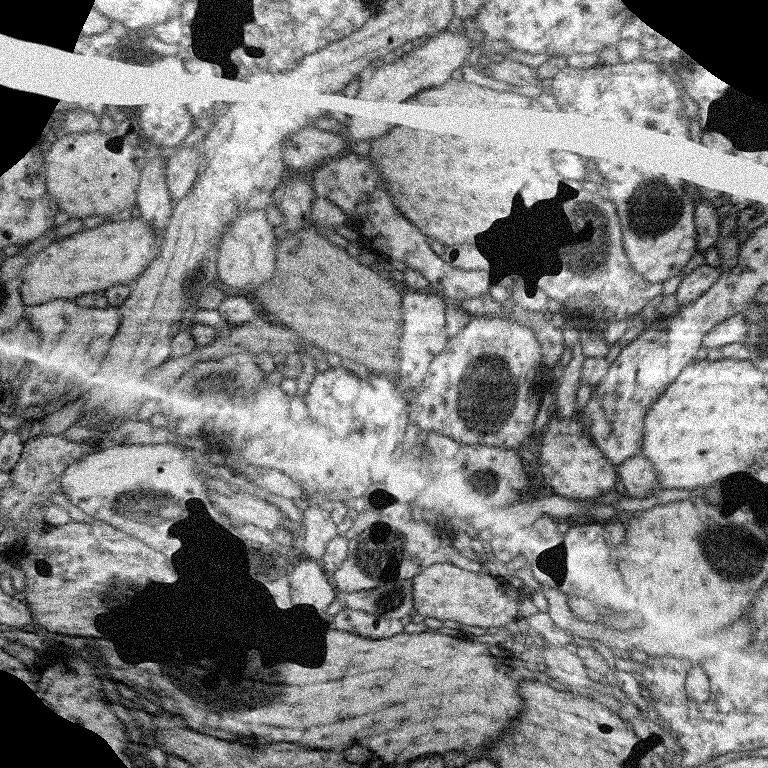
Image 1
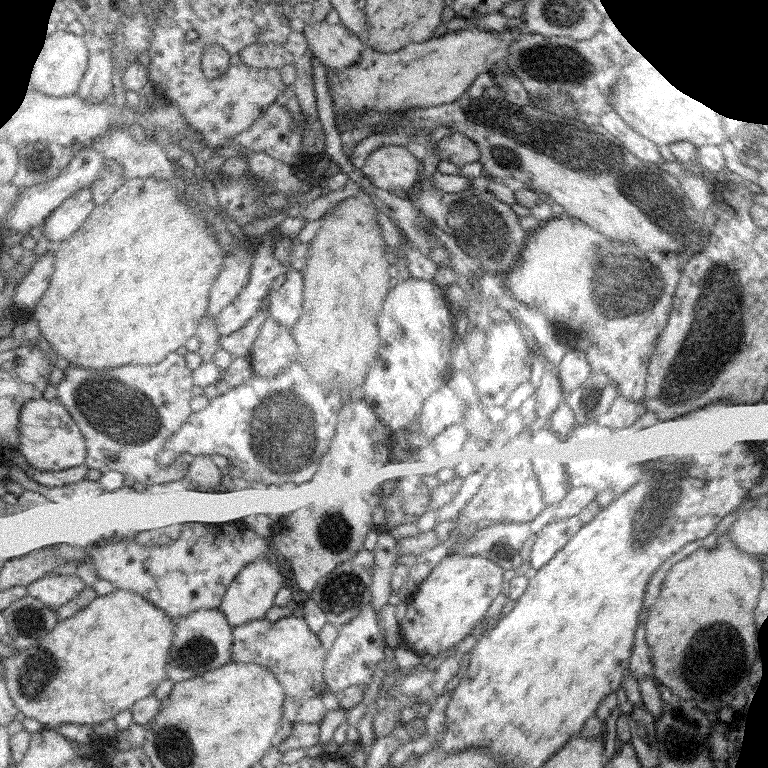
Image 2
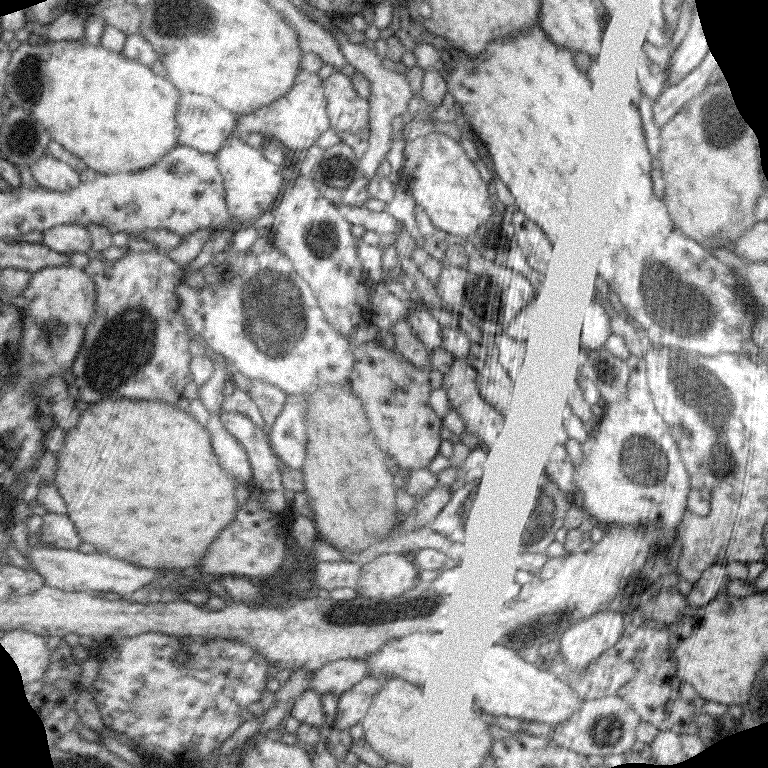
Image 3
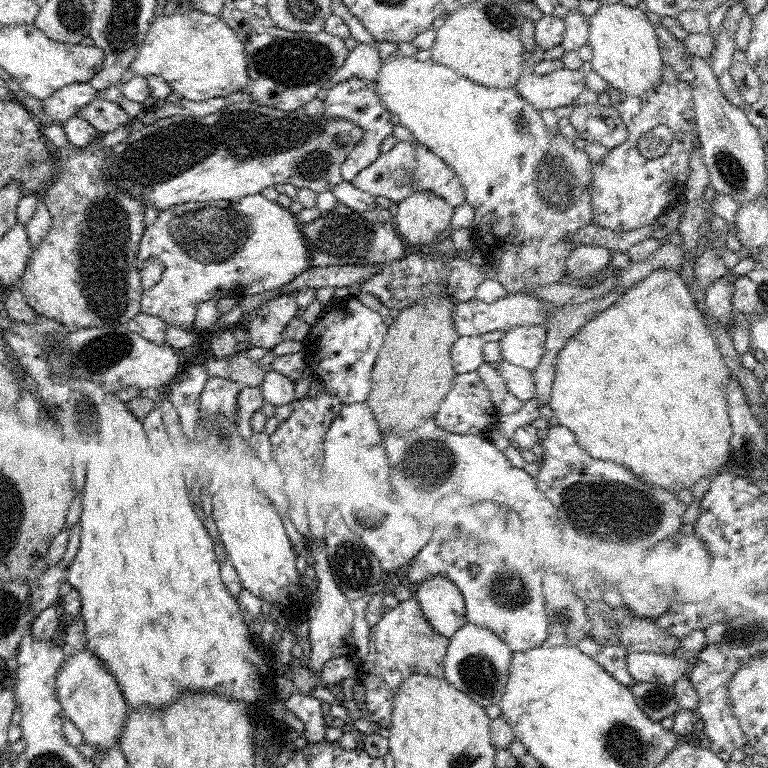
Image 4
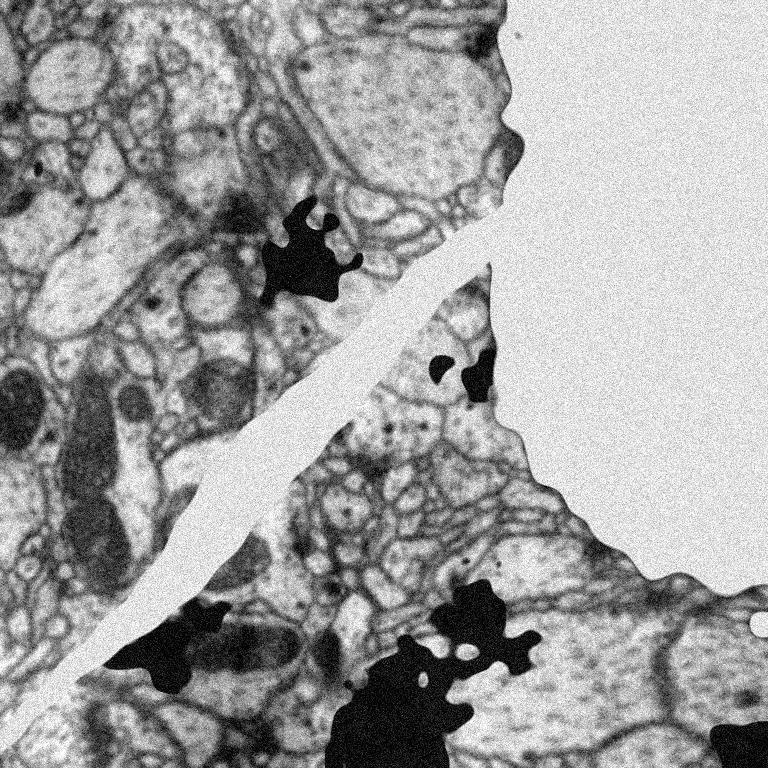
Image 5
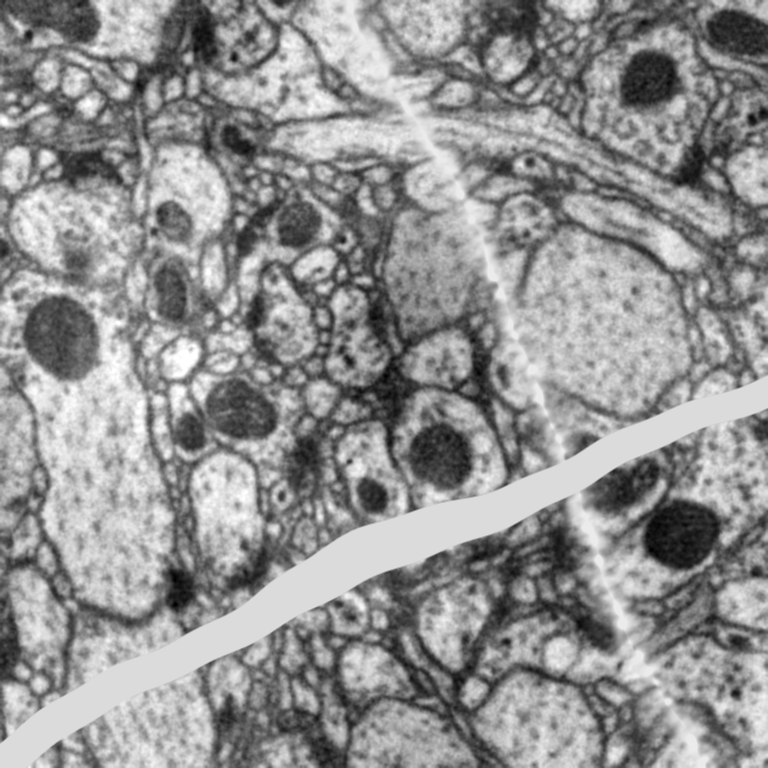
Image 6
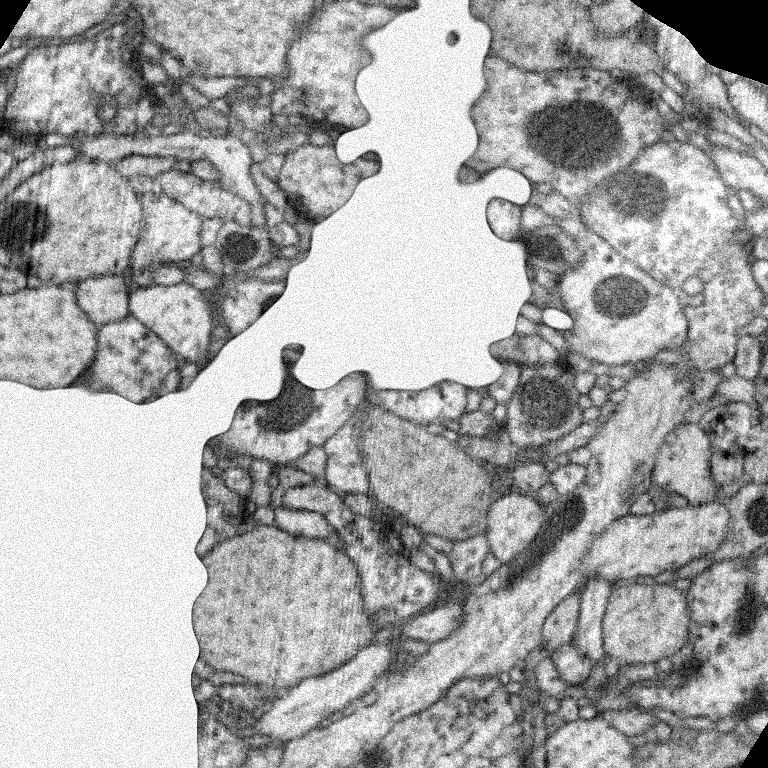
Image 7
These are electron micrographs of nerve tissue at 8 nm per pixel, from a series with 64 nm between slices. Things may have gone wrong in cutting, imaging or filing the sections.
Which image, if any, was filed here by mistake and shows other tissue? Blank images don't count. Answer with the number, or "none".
none

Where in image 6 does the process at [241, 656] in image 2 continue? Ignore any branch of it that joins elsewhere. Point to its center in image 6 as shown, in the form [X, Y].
[366, 671]

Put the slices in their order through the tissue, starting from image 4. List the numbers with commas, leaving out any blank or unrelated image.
4, 5, 2, 3, 7, 1, 6

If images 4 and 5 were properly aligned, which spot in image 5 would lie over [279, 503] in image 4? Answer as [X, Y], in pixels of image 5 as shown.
[506, 532]

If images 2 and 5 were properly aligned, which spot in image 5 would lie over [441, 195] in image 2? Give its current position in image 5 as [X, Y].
[212, 354]

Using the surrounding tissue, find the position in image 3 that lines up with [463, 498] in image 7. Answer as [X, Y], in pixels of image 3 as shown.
[369, 532]

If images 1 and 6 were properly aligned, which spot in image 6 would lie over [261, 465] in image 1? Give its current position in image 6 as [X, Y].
[260, 273]

